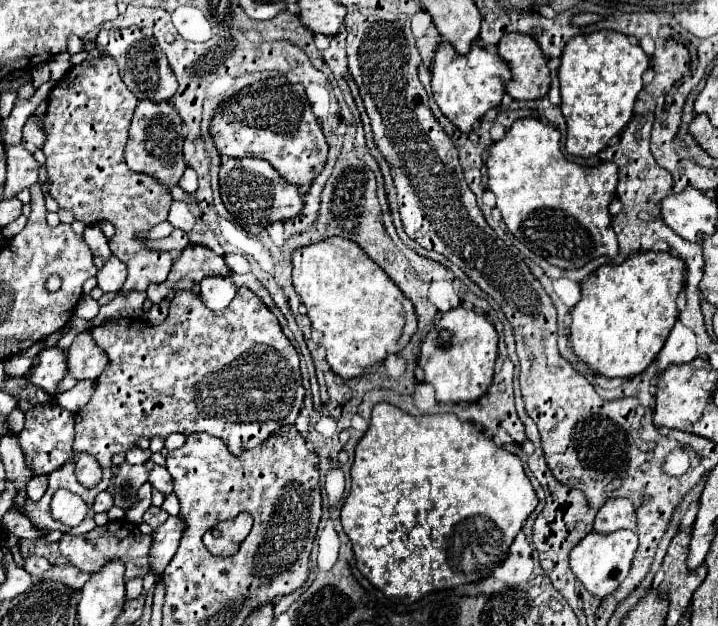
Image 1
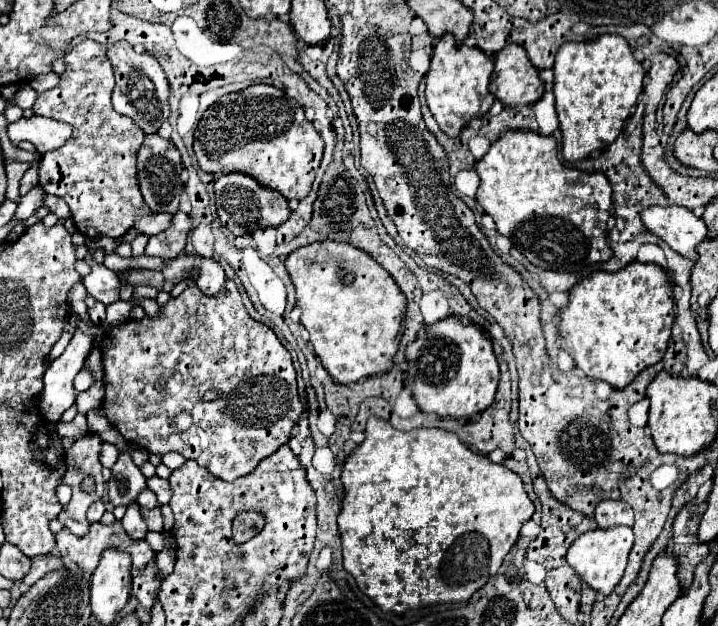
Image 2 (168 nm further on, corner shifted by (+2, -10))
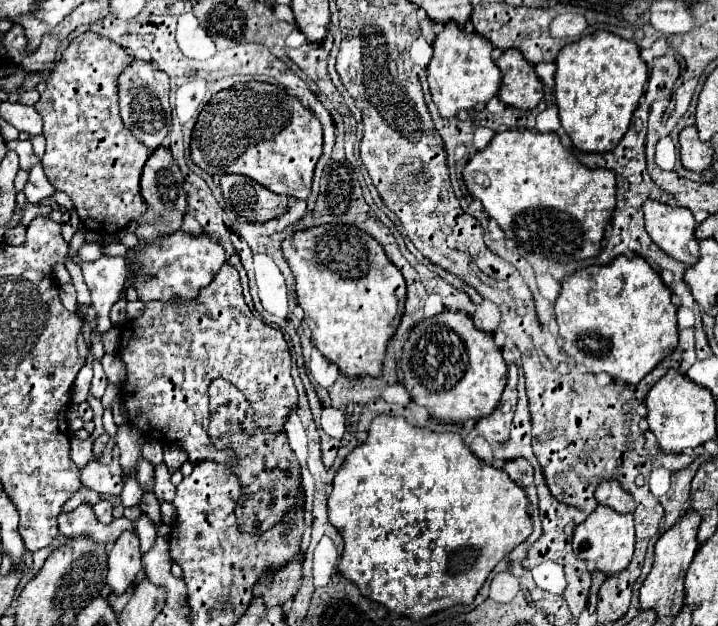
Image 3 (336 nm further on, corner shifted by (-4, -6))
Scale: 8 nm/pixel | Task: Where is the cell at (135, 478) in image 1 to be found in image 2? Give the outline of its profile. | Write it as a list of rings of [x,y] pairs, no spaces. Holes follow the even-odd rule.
[[[130,452],[118,456],[118,462],[112,466],[112,478],[108,482],[108,496],[114,506],[128,506],[136,502],[138,494],[146,488],[146,478],[140,468],[132,462]]]

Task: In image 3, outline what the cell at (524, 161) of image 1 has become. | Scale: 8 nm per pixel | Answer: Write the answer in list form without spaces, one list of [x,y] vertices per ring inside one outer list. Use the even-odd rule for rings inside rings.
[[[536,130],[496,132],[490,144],[468,160],[462,176],[470,196],[482,202],[486,214],[498,222],[506,238],[528,248],[528,252],[542,254],[552,262],[578,262],[600,254],[604,228],[616,208],[616,176],[612,170],[590,170],[582,166],[568,150],[564,150],[558,134],[542,134]]]

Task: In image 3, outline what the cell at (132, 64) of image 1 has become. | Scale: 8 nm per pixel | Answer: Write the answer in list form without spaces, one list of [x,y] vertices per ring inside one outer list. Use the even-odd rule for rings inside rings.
[[[134,60],[128,70],[120,76],[120,116],[122,122],[130,128],[130,132],[150,150],[162,146],[168,126],[170,126],[170,104],[168,104],[168,76],[162,70],[156,70],[152,64],[146,64],[142,60]]]

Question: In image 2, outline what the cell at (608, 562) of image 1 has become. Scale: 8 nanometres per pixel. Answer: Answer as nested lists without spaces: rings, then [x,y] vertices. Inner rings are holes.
[[[618,526],[618,528],[610,528],[610,530],[596,528],[592,532],[586,532],[580,538],[576,538],[576,542],[570,546],[570,550],[566,554],[566,560],[568,560],[570,568],[582,578],[584,584],[588,584],[592,590],[596,590],[596,594],[600,598],[604,598],[616,588],[616,584],[624,576],[632,544],[634,544],[632,528],[626,528],[626,526]]]

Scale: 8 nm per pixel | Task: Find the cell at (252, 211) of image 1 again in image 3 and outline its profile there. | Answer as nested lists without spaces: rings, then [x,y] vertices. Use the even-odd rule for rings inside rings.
[[[222,176],[220,190],[224,194],[224,200],[234,208],[234,212],[242,214],[246,220],[252,222],[272,220],[284,214],[284,210],[288,208],[286,196],[270,192],[248,176]]]

